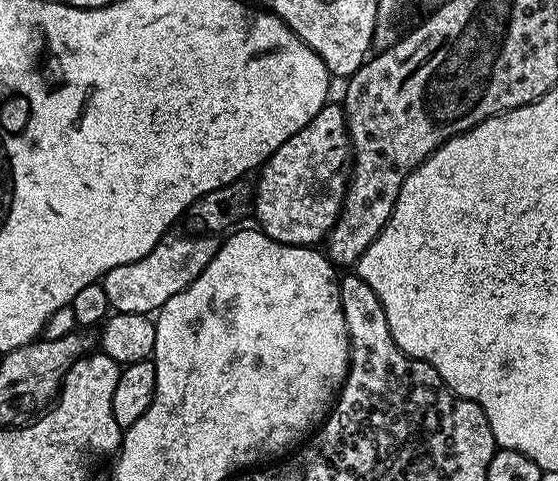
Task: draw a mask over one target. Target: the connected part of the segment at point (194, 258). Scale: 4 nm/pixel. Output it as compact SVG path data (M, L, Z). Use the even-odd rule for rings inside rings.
M164 237L145 257L129 265L117 265L117 269L103 275L101 282L105 289L105 297L109 297L112 312L138 315L151 315L158 312L171 297L190 286L215 255L217 243L216 240L211 240L214 238L171 238Z

